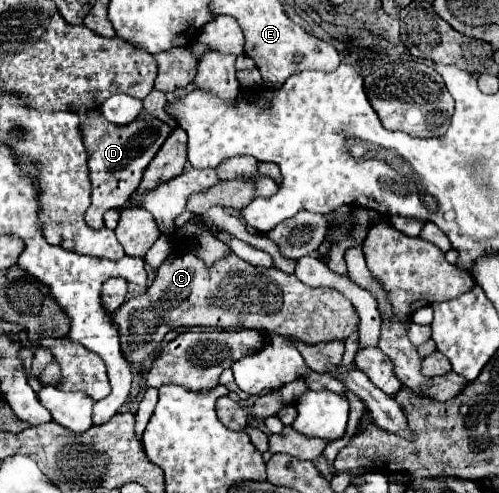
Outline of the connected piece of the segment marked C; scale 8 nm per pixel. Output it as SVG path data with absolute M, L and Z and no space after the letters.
M185 252L185 256L173 254L155 274L153 284L145 294L127 300L115 312L115 322L121 332L121 348L131 364L141 364L151 352L155 352L169 330L181 326L249 328L291 336L313 346L319 342L349 338L359 322L353 304L335 288L311 288L291 274L253 266L235 254L217 260L213 268L201 264L193 252Z

